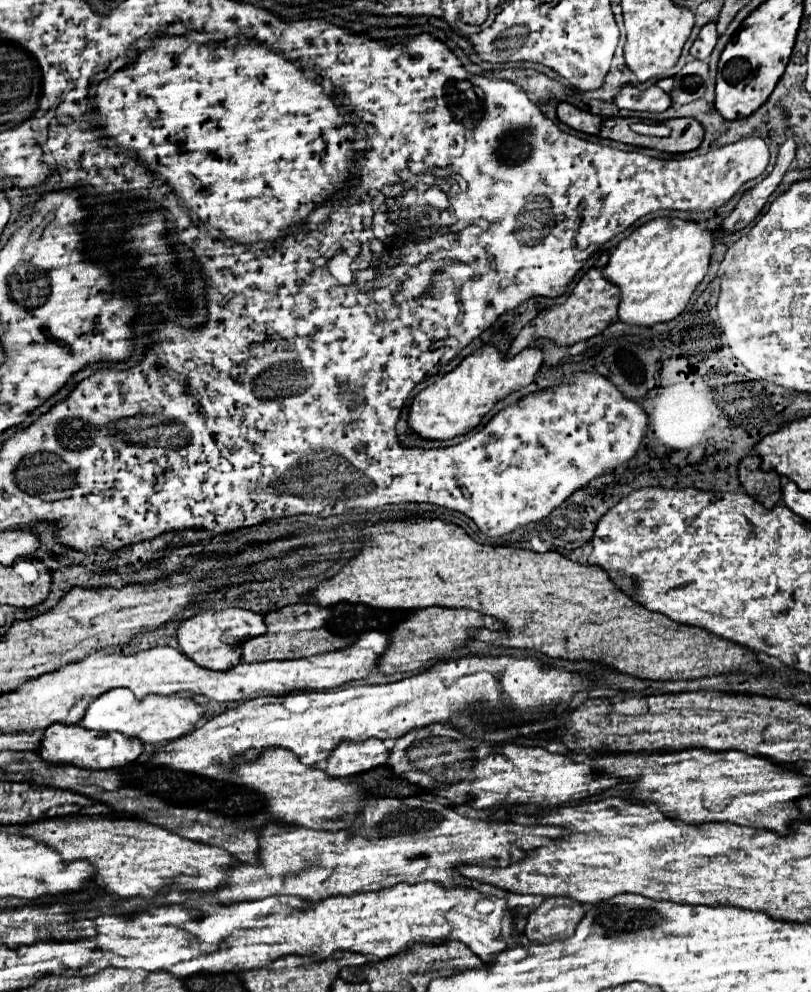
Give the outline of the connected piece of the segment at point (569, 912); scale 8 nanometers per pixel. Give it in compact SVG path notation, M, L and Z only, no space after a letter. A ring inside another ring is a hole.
M566 896L546 898L528 918L528 926L524 934L528 940L536 940L540 944L552 940L564 940L574 934L576 924L584 918L586 910L580 902L570 900Z

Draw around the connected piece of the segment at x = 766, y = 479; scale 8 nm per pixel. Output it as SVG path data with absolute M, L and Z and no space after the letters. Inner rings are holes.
M748 456L738 466L740 484L744 486L746 494L762 502L766 508L774 508L782 498L782 484L776 472L762 472L760 458Z

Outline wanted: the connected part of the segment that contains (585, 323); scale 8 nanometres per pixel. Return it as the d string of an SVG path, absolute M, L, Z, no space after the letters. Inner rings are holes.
M592 268L582 276L582 280L576 284L574 292L570 294L570 298L566 302L552 306L548 310L542 310L530 324L526 324L522 328L518 338L512 342L506 358L516 356L518 352L528 348L538 338L548 338L556 346L572 346L576 342L584 342L584 340L588 340L588 338L592 338L592 336L596 336L608 328L608 324L616 316L618 302L620 302L618 286L608 282L598 268Z

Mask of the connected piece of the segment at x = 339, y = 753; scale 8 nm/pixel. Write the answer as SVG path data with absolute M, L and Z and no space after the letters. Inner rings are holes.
M378 738L368 742L342 742L328 758L326 774L332 778L350 778L386 764L390 750Z

